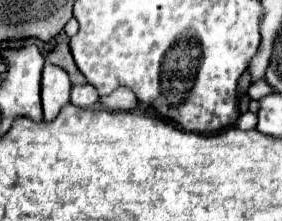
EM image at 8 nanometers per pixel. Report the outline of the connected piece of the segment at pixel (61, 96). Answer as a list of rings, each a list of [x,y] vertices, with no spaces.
[[[47,62],[41,80],[41,100],[43,100],[45,120],[55,120],[59,110],[69,102],[69,90],[71,90],[71,82],[67,72]]]

